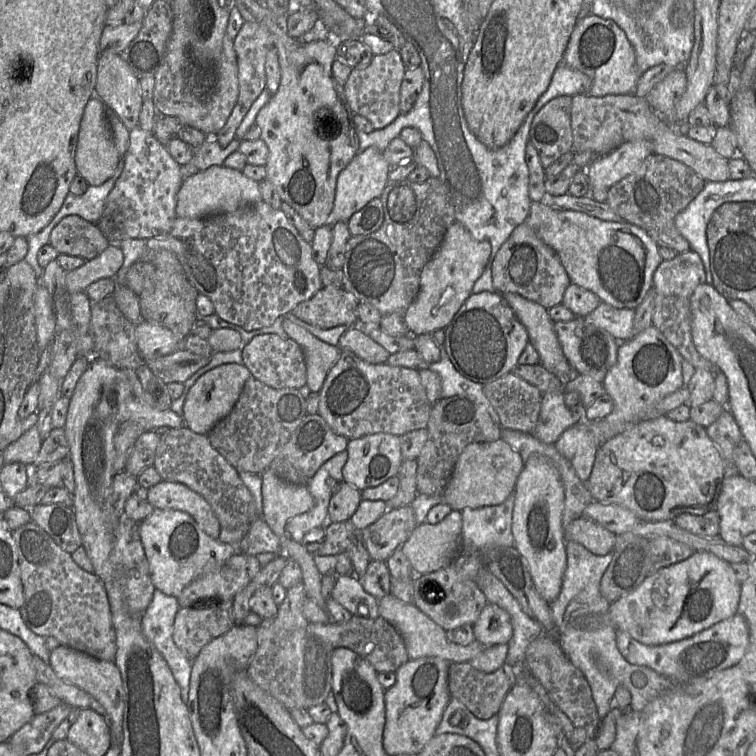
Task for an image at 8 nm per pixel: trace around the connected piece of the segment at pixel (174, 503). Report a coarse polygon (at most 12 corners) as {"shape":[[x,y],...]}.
{"shape":[[162,480],[146,491],[155,509],[189,514],[208,536],[221,526],[186,485]]}

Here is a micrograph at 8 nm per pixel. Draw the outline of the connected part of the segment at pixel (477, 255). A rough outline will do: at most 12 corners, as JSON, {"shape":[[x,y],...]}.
{"shape":[[454,222],[403,315],[409,335],[444,329],[491,252]]}

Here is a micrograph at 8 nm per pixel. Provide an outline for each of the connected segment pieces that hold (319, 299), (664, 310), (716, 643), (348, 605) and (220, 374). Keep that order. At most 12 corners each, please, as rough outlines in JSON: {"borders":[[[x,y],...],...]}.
{"borders":[[[323,287],[291,313],[319,328],[353,326],[358,299]],[[696,252],[654,273],[652,325],[695,369],[719,371],[697,351],[690,298],[705,283]],[[737,612],[693,636],[643,644],[616,629],[629,663],[693,683],[739,662],[749,645]],[[337,575],[331,598],[353,616],[379,617],[379,600]],[[222,364],[190,388],[185,426],[208,435],[251,373]]]}

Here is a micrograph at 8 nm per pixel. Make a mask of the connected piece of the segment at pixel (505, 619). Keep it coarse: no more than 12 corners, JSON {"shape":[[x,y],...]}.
{"shape":[[487,603],[472,626],[475,641],[507,644],[509,613]]}

